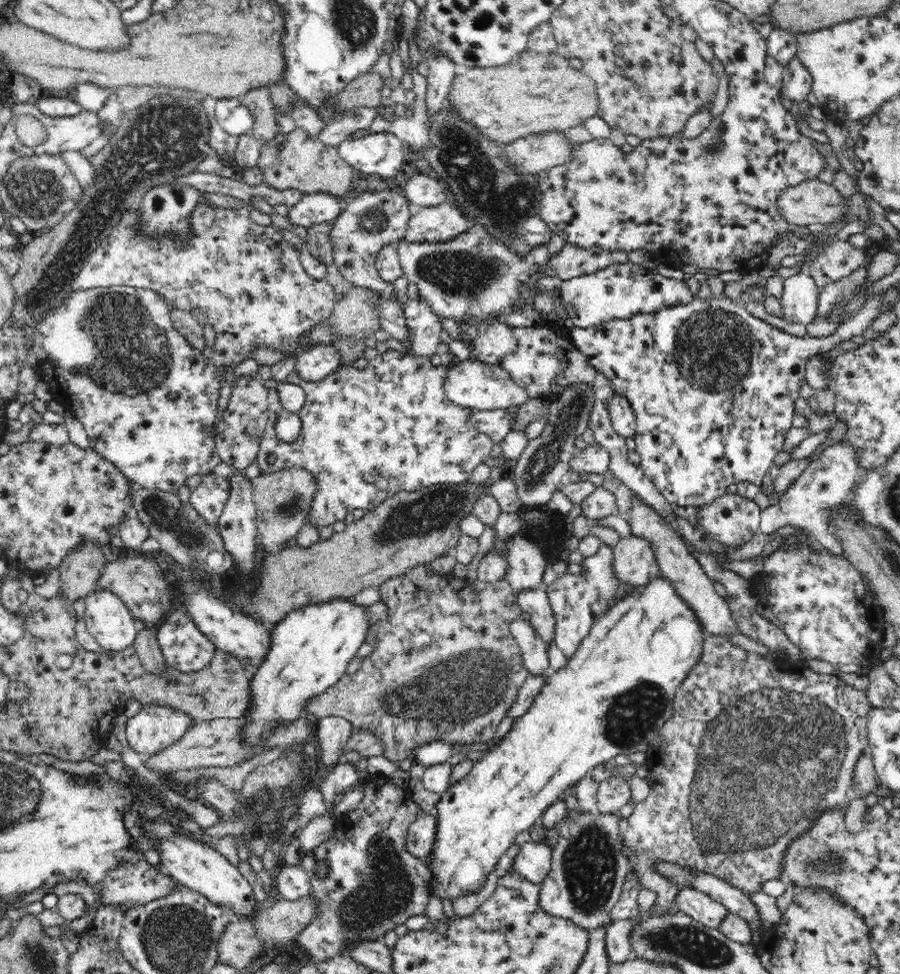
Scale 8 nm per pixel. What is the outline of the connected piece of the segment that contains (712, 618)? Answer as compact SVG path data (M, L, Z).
M634 495L631 511L624 517L624 523L631 526L632 535L649 540L657 558L660 574L666 577L677 590L677 595L691 606L696 617L700 619L706 634L730 636L740 633L734 613L730 611L726 599L714 589L714 581L710 580L694 555L688 553L684 541L676 535L676 531L638 496Z

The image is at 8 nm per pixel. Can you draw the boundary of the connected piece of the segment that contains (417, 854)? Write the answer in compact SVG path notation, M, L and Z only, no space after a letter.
M423 813L408 829L405 848L418 860L427 860L432 853L436 839L436 820L437 818Z

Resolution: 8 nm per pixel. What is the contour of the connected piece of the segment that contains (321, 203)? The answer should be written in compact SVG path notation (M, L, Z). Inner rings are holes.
M324 193L304 194L300 202L288 207L286 217L291 224L308 230L313 224L335 220L342 210L340 197Z

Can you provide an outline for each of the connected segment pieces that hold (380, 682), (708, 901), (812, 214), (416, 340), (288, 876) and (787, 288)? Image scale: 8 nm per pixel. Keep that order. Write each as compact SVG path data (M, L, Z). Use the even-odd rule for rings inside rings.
M426 563L425 565L414 566L412 568L408 568L406 572L402 572L402 574L398 574L398 576L394 576L386 582L383 582L380 584L380 586L376 587L378 592L380 593L380 598L378 601L382 602L385 605L385 608L387 609L387 616L383 620L380 620L378 622L372 622L370 623L370 620L368 621L368 628L366 628L366 634L364 634L364 642L371 643L373 646L372 652L366 656L362 660L361 667L357 670L354 674L346 674L344 673L342 677L340 677L340 680L336 682L336 684L333 684L330 688L326 689L325 693L319 694L318 696L315 696L306 706L305 711L307 714L317 719L319 717L327 717L327 716L337 716L342 717L348 721L350 721L350 724L352 724L352 728L356 728L357 730L362 727L367 727L371 729L371 732L373 732L382 742L385 746L383 755L388 758L392 763L395 762L402 762L404 758L410 758L412 756L412 750L414 748L418 748L418 746L422 746L422 744L428 744L430 742L434 741L442 741L447 742L448 744L458 744L458 745L470 745L474 744L475 742L478 743L488 743L491 739L494 738L494 734L496 734L496 730L498 730L498 725L500 724L500 721L507 716L508 711L510 708L512 708L512 705L514 704L514 700L517 697L518 691L520 690L520 687L522 686L522 683L527 679L527 676L529 675L528 669L524 666L523 663L523 656L521 655L521 648L518 646L518 643L514 640L514 637L510 634L509 631L509 624L510 622L514 621L516 618L524 617L524 613L522 611L522 607L518 604L517 601L517 593L513 590L513 588L510 586L510 584L507 583L505 578L500 579L499 581L493 582L493 583L487 583L487 587L484 590L472 590L464 580L458 580L458 578L452 578L450 574L446 574L446 576L440 576L437 571L434 571L430 564ZM420 634L426 634L428 636L428 642L424 640L424 638L420 638ZM416 638L418 640L424 640L424 646L418 646L416 644Z
M689 887L681 888L674 896L674 904L676 910L710 928L717 928L722 918L729 912L723 904L710 895Z
M820 179L804 180L800 184L794 184L784 188L778 198L776 198L776 209L786 219L788 223L795 224L796 226L808 226L809 224L830 224L836 222L836 218L845 216L848 222L852 218L870 222L871 212L864 203L864 196L856 192L849 199L842 199L842 195L838 195L838 191L834 185L830 185L820 181Z
M419 295L417 298L408 298L401 307L406 325L410 329L410 340L405 345L413 355L434 356L437 346L442 343L444 332L440 316L435 314L431 306Z
M286 864L278 874L278 892L282 899L298 900L312 894L312 876L301 865Z
M796 273L784 279L780 294L782 320L789 323L809 324L816 319L818 287L810 275Z

